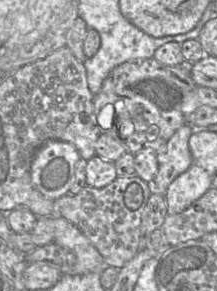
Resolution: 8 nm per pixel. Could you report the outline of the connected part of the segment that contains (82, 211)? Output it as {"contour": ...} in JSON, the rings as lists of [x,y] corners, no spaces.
{"contour":[[[136,174],[129,177],[117,177],[103,188],[86,185],[78,194],[66,194],[53,201],[52,217],[62,217],[74,224],[92,242],[99,251],[106,266],[122,268],[140,251],[142,214],[153,193],[151,183],[146,183]]]}

